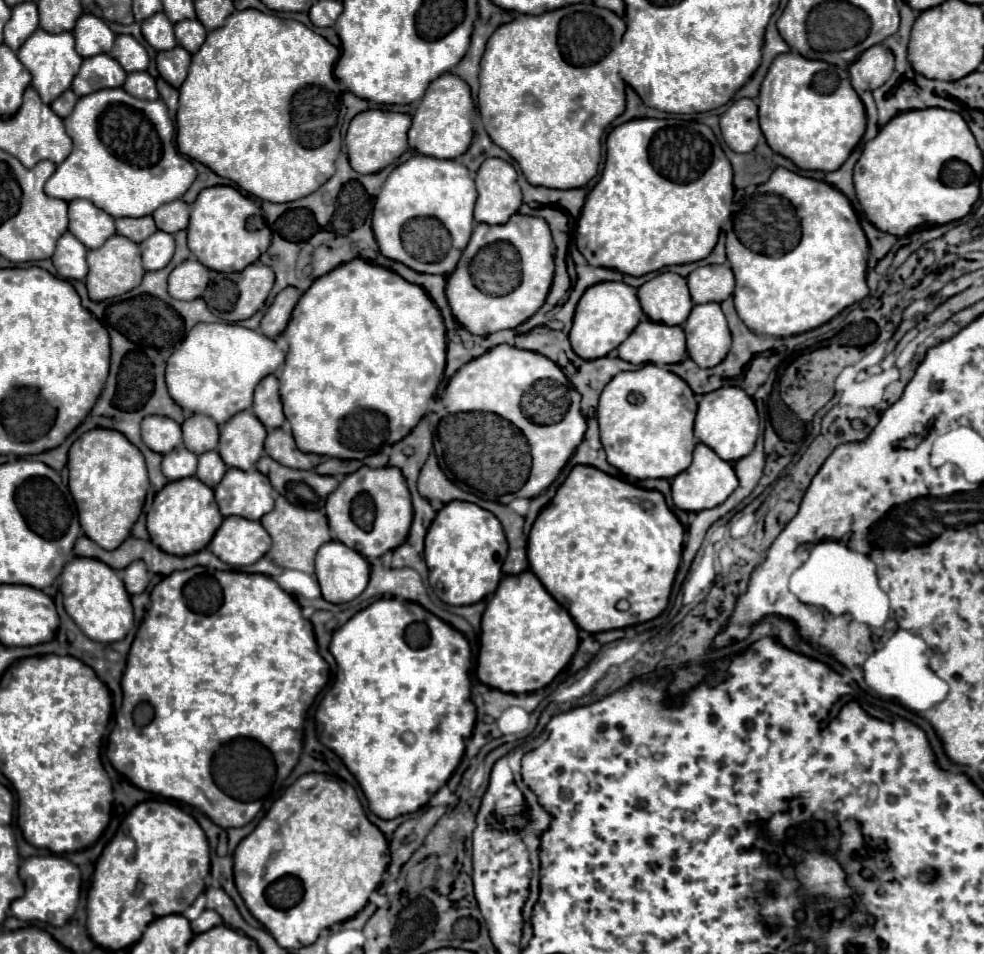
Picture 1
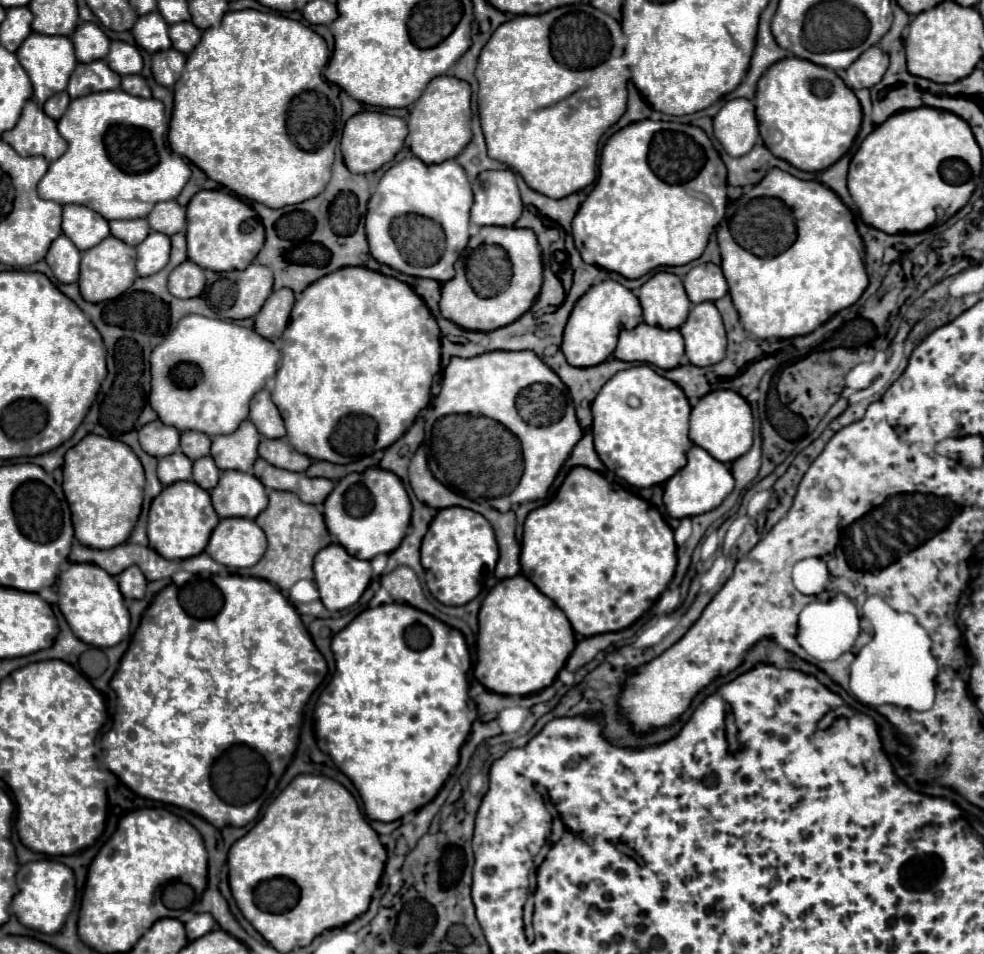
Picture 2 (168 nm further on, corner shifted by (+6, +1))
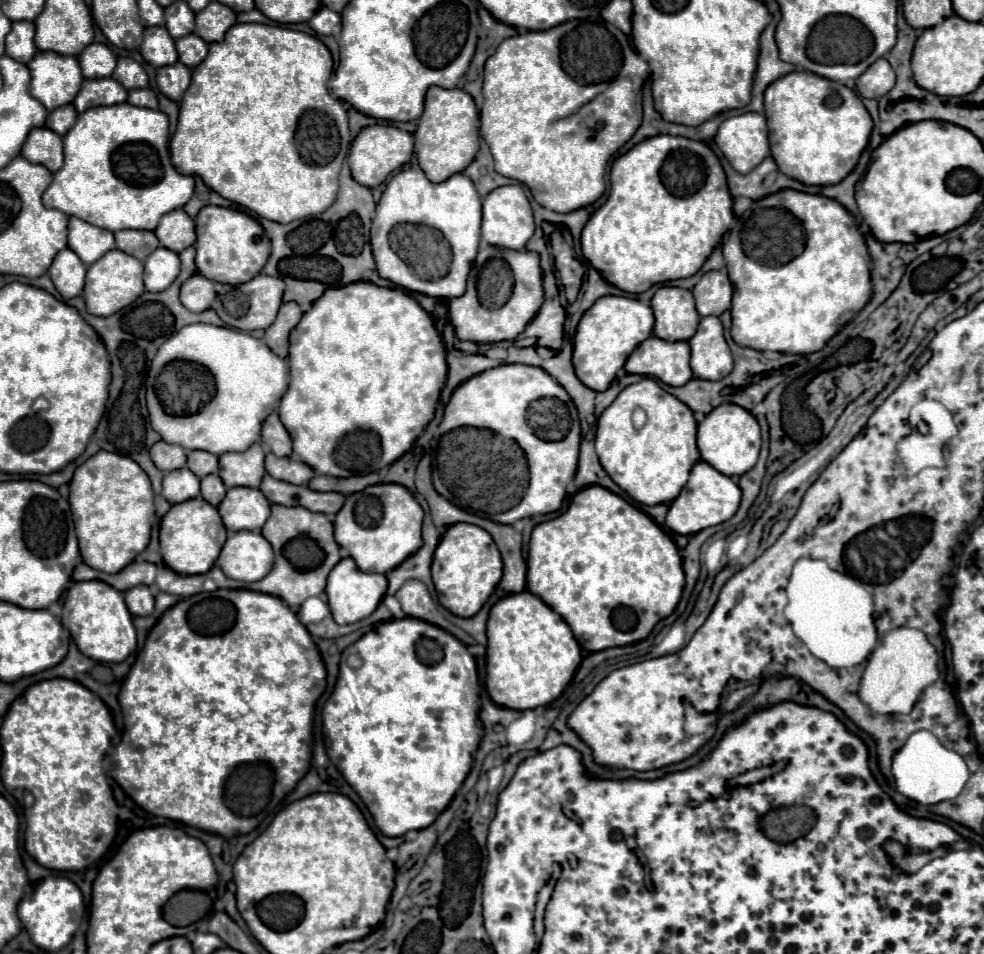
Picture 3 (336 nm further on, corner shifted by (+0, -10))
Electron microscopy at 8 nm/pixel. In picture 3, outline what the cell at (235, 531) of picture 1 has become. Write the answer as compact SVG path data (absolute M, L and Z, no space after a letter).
M234 532L228 536L216 566L242 582L262 580L274 562L270 542L260 532Z

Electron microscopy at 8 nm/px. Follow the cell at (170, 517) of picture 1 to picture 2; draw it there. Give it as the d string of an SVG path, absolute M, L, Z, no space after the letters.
M178 481L162 489L148 511L148 539L150 547L156 549L162 557L168 559L188 559L204 551L212 529L218 525L218 515L212 509L210 495L206 489L200 489L194 481Z

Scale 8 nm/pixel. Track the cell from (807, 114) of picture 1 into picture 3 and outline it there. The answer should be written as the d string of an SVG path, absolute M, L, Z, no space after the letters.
M792 72L770 84L770 88L766 88L764 116L768 120L772 158L776 160L782 174L802 184L828 186L842 182L858 164L858 158L866 148L872 132L872 118L864 108L860 96L844 84L826 80L812 72Z

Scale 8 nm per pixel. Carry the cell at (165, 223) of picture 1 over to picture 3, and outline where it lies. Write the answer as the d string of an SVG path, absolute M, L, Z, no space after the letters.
M182 208L164 214L154 234L158 236L160 244L172 252L182 252L196 242L194 220Z

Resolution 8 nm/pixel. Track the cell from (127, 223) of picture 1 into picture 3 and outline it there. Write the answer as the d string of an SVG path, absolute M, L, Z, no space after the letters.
M120 230L114 236L116 248L138 260L146 260L146 256L150 256L150 252L154 252L160 246L156 234L148 230Z

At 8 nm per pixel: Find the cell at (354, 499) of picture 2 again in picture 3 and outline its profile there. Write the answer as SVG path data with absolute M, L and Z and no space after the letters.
M374 484L346 496L342 510L334 516L334 536L350 552L362 572L394 570L406 556L422 548L422 506L400 484Z

